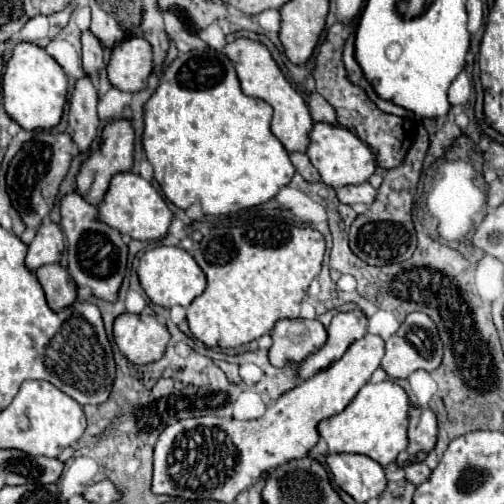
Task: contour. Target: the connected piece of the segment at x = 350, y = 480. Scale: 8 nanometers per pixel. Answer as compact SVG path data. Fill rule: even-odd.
M326 453L326 463L336 485L358 503L378 497L386 487L382 465L366 455Z

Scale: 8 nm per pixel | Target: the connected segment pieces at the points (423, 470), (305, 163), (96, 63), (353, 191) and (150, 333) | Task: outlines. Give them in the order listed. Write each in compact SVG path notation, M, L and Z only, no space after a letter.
M408 463L404 467L404 473L406 473L406 481L414 483L416 487L430 477L430 469L426 467L426 463Z
M290 153L290 161L294 163L296 171L298 171L306 181L310 181L310 183L320 181L320 175L318 175L318 171L312 167L312 163L310 163L310 159L308 159L306 153Z
M86 29L82 31L82 61L84 61L84 71L88 75L94 75L96 71L102 69L102 45L96 39L96 35Z
M362 183L362 185L346 185L336 189L336 195L342 203L346 205L354 205L354 203L364 203L364 205L372 205L372 201L376 199L376 189L370 183Z
M122 313L114 319L114 341L118 345L118 349L136 365L146 365L152 361L158 361L168 345L170 333L166 329L166 325L158 323L156 317L152 315L132 315L132 313Z

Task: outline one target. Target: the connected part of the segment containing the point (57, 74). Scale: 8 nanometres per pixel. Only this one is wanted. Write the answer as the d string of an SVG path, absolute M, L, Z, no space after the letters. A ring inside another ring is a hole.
M22 41L14 47L12 57L6 63L2 75L2 97L6 113L24 129L50 129L58 125L68 93L68 79L62 67L46 55L46 51L34 43Z

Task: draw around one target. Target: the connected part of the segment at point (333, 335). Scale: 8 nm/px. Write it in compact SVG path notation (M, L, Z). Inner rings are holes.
M360 309L334 315L328 327L326 345L318 353L310 355L302 365L298 365L300 377L310 379L312 375L324 371L334 361L338 361L354 341L362 339L366 333L368 333L368 317Z

